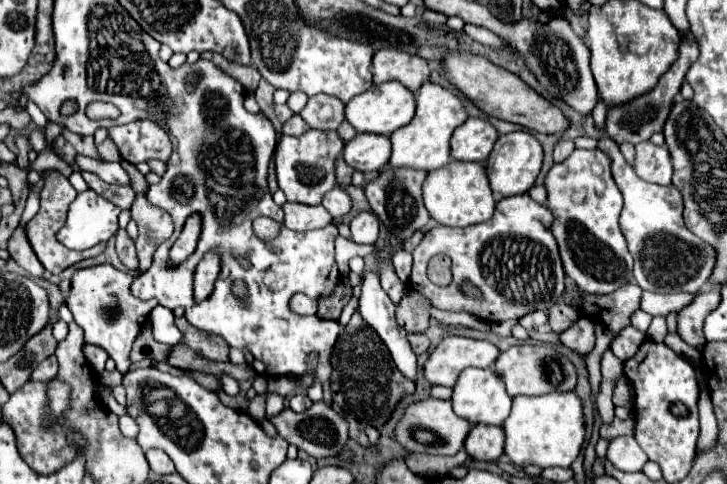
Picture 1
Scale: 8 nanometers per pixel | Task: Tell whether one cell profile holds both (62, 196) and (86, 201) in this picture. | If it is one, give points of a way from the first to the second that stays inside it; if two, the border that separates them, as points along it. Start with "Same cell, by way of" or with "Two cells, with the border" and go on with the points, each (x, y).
Two cells, with the border (78, 193), (70, 205), (65, 225), (57, 232), (57, 240), (69, 250), (76, 251), (88, 250), (96, 245), (106, 243)

